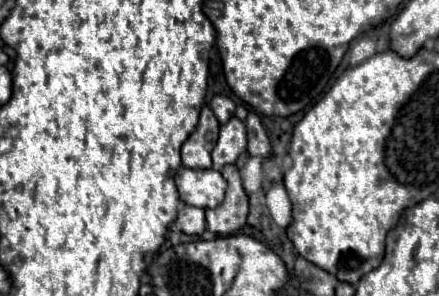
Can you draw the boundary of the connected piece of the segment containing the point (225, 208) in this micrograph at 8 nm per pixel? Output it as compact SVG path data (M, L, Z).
M225 165L221 171L227 181L225 199L215 209L207 209L207 229L217 235L229 235L243 227L249 213L249 199L241 185L241 175L235 165Z

